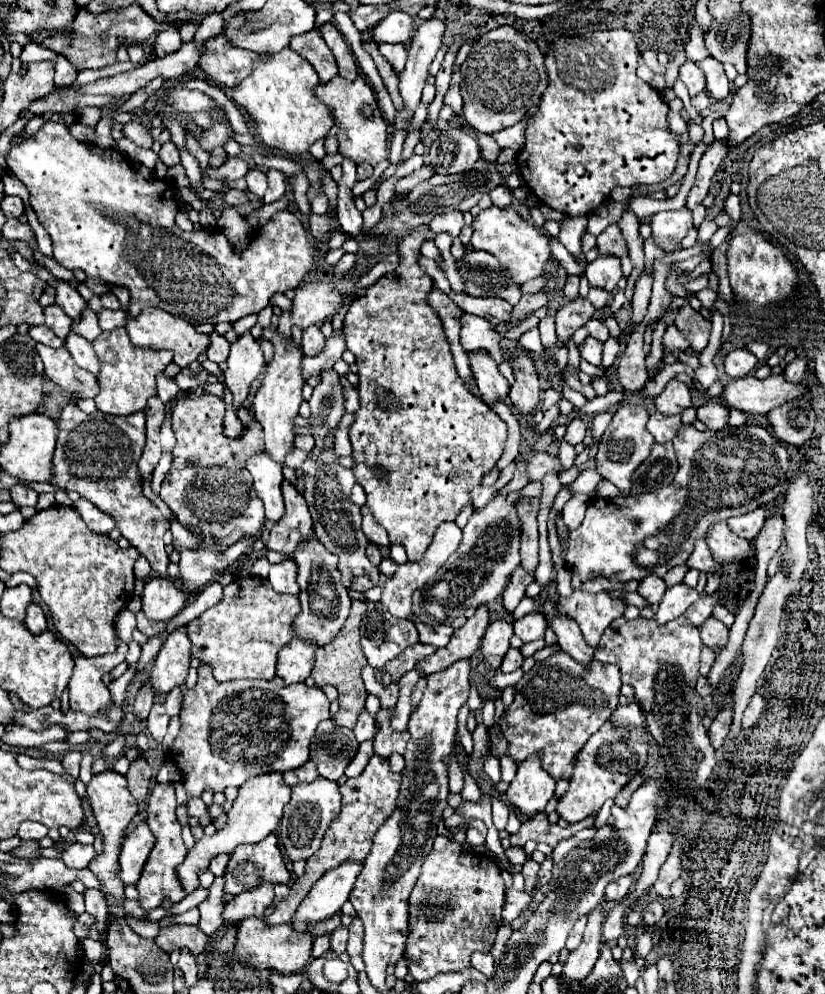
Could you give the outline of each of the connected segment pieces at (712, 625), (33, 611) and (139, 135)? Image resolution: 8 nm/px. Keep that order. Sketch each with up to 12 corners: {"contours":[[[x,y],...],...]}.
{"contours":[[[708,616],[700,636],[708,648],[724,648],[728,628]],[[40,604],[26,610],[26,628],[32,634],[48,630]],[[136,122],[124,124],[122,134],[138,144],[150,148],[152,138],[146,128]]]}

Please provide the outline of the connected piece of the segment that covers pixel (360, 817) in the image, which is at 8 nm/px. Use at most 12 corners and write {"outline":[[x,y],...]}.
{"outline":[[374,754],[270,924],[288,924],[328,870],[362,862],[398,808],[402,772]]}

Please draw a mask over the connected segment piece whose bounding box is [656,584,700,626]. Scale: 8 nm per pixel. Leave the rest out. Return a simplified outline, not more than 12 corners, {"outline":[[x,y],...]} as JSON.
{"outline":[[686,584],[666,590],[656,624],[682,616],[698,600],[698,592]]}

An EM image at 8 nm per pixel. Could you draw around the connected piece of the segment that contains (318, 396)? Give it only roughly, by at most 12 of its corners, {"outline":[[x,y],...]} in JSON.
{"outline":[[320,374],[310,402],[312,436],[328,432],[344,416],[340,378]]}

